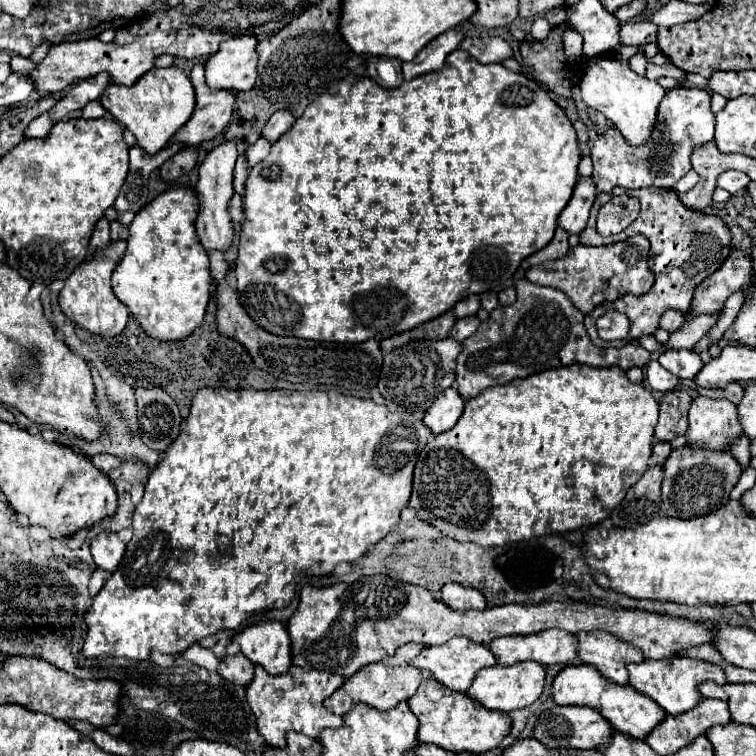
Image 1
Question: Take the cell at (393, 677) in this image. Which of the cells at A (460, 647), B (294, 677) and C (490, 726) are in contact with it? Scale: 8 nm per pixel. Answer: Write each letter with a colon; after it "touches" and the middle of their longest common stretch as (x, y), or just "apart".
A: touches (415, 658)
B: touches (328, 697)
C: touches (417, 690)

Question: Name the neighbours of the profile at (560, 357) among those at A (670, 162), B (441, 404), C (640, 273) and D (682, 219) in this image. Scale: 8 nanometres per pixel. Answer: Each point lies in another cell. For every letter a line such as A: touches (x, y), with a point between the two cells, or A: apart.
A: apart
B: touches (459, 393)
C: touches (560, 290)
D: touches (594, 343)

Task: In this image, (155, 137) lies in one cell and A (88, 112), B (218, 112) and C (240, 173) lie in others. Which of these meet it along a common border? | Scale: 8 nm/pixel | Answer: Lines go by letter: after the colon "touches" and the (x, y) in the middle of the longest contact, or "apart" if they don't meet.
A: touches (101, 105)
B: touches (192, 111)
C: apart

